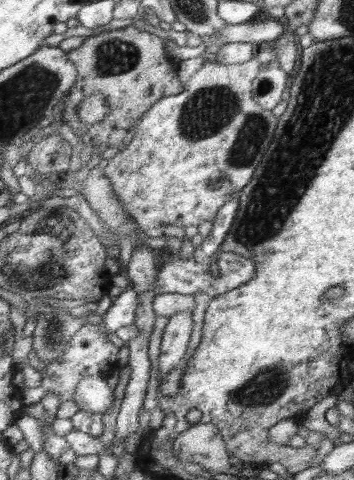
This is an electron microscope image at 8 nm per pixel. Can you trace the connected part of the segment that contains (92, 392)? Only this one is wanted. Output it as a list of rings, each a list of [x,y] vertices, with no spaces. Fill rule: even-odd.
[[[86,376],[79,381],[72,400],[82,410],[100,413],[110,409],[114,399],[113,387],[110,387],[106,378]]]

